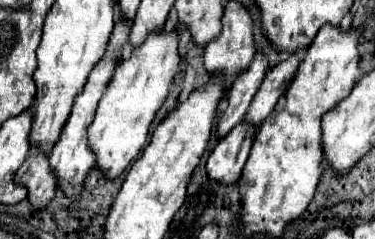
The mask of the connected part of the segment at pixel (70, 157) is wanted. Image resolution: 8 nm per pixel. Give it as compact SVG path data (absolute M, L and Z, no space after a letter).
M122 17L116 21L114 31L110 35L110 41L108 41L108 47L106 47L106 53L102 55L98 65L94 65L92 73L88 75L88 81L86 81L82 93L78 93L78 97L74 99L72 113L70 113L70 117L66 121L66 129L62 129L62 137L58 139L58 145L54 145L54 153L50 153L50 165L52 165L54 173L58 175L58 187L72 199L78 197L78 193L82 191L82 183L84 183L86 173L96 165L94 151L88 145L88 131L86 129L88 129L90 121L94 119L96 105L98 105L100 97L104 95L112 75L114 75L114 69L116 69L114 57L122 59L122 53L124 53L126 45L130 43L130 29L132 29L132 21L122 21Z

